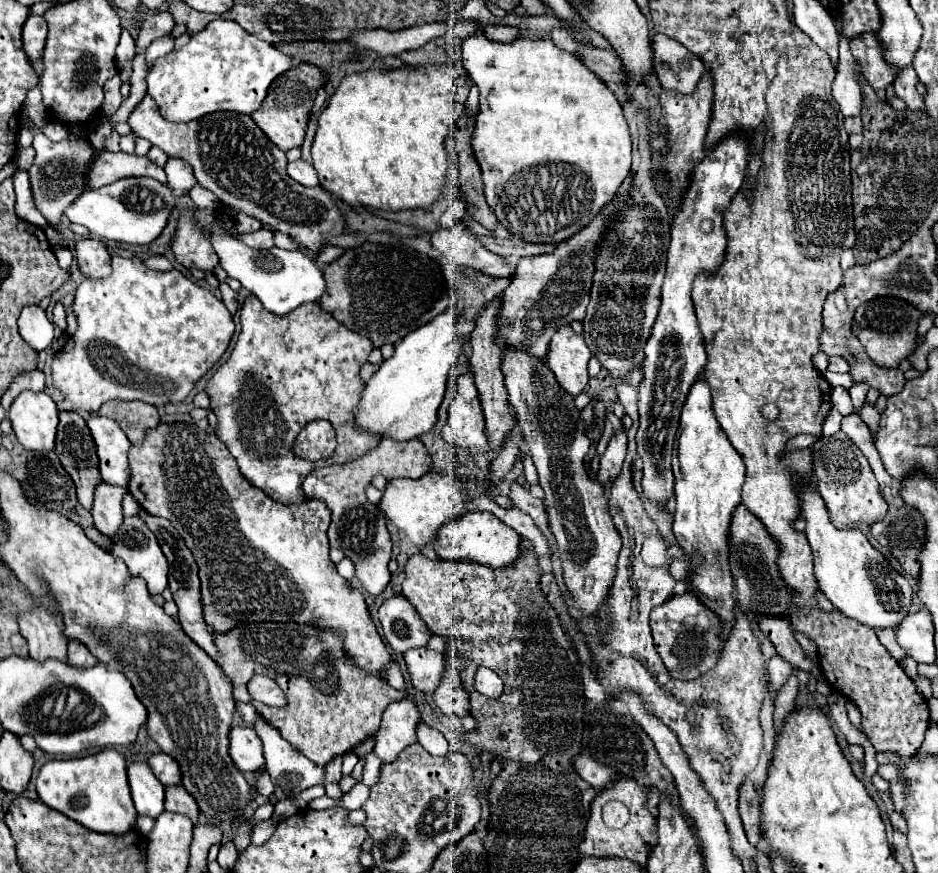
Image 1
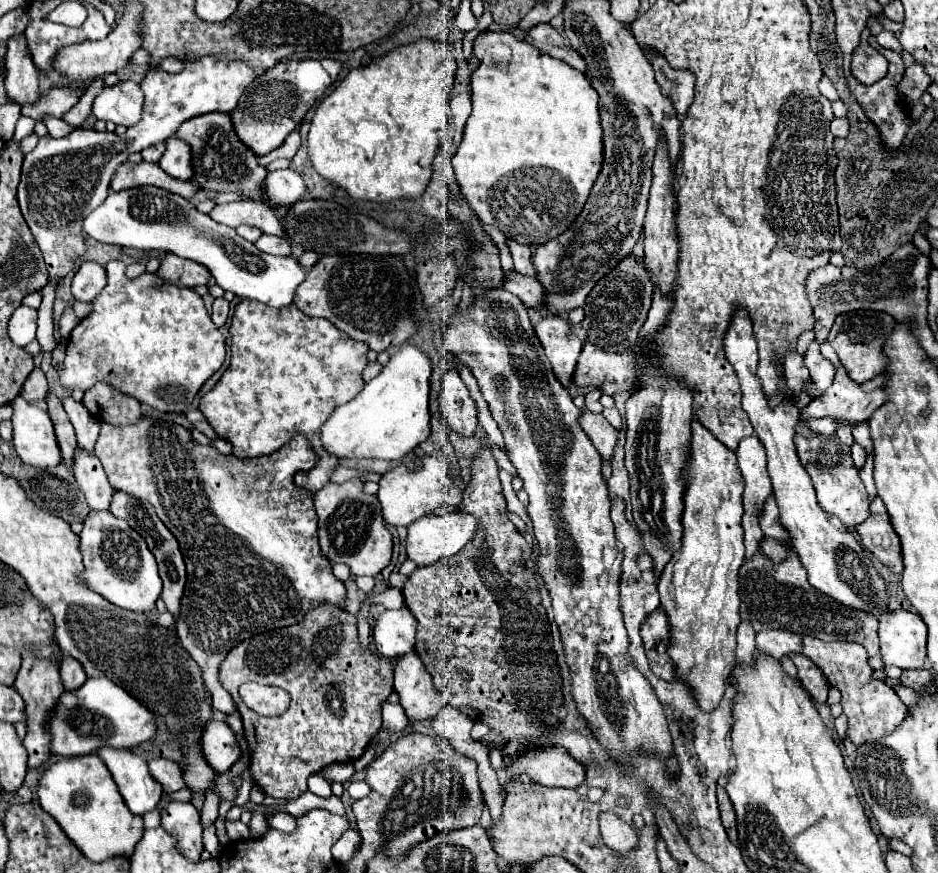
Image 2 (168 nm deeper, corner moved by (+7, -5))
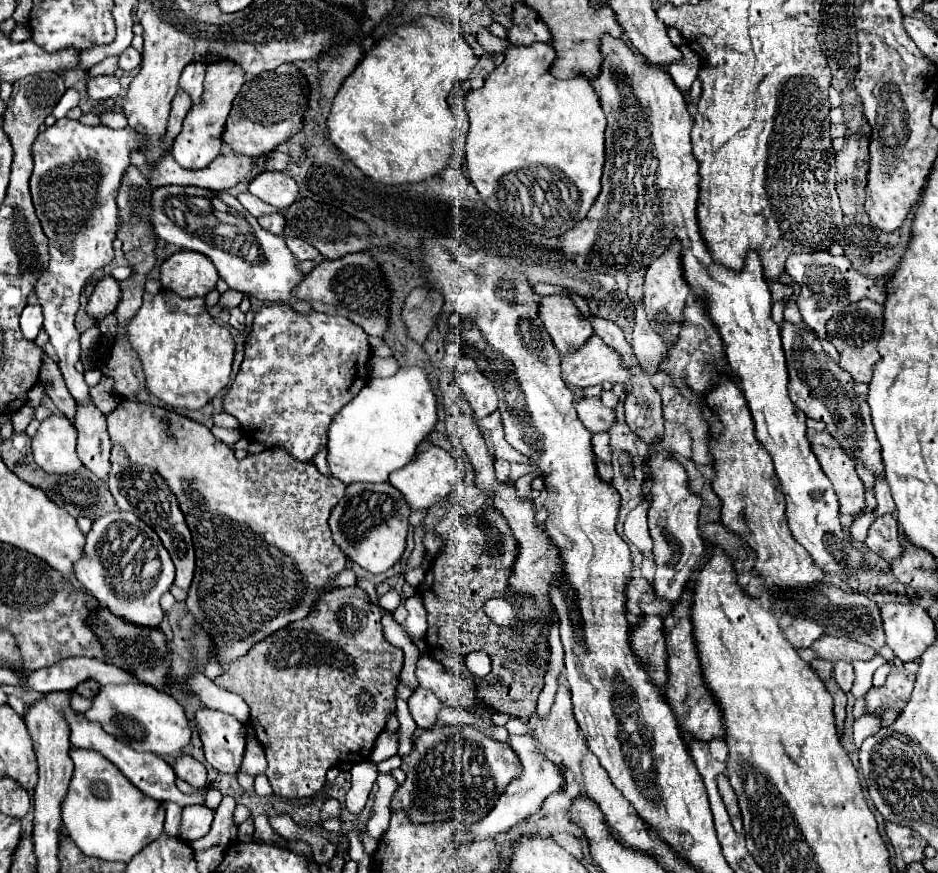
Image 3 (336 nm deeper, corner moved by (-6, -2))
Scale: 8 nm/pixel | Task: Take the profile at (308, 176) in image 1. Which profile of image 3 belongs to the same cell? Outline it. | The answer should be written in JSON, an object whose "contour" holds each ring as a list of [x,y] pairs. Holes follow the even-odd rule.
{"contour":[[[261,173],[249,183],[249,193],[257,195],[261,201],[277,209],[287,209],[299,199],[299,189],[295,181],[283,173]]]}

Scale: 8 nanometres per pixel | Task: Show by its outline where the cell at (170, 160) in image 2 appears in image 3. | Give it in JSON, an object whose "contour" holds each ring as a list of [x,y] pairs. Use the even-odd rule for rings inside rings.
{"contour":[[[229,59],[215,61],[207,65],[205,81],[203,81],[203,95],[201,101],[191,107],[187,119],[183,121],[181,133],[173,141],[173,157],[185,169],[203,169],[207,167],[217,155],[223,151],[221,133],[225,127],[225,119],[231,111],[231,101],[239,93],[239,87],[245,83],[245,71]]]}

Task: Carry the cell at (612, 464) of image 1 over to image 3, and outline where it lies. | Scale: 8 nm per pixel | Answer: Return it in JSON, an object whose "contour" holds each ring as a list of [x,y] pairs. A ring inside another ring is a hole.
{"contour":[[[583,397],[575,405],[581,423],[591,431],[591,433],[605,433],[609,431],[611,423],[615,423],[613,409],[605,407],[599,397]]]}

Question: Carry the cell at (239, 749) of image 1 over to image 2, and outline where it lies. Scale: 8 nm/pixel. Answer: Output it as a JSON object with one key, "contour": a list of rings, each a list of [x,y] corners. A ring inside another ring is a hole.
{"contour":[[[216,720],[206,726],[206,734],[202,736],[202,752],[218,774],[230,772],[230,768],[242,758],[240,744],[230,726]]]}

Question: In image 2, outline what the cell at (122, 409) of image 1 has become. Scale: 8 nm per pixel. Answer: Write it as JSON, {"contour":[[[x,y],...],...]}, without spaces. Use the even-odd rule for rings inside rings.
{"contour":[[[106,384],[92,386],[84,394],[82,404],[90,410],[94,418],[98,418],[100,422],[108,422],[110,426],[130,426],[142,418],[142,408],[138,400],[118,394],[118,390]]]}

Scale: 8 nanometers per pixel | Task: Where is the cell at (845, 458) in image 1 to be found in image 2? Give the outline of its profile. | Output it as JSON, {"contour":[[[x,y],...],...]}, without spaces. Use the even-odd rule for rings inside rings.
{"contour":[[[836,434],[814,436],[814,438],[796,436],[796,450],[798,450],[798,458],[800,458],[804,470],[812,478],[820,508],[826,514],[840,518],[848,528],[860,526],[870,516],[870,498],[860,480],[860,472],[854,466],[850,446],[840,442],[840,438]]]}

